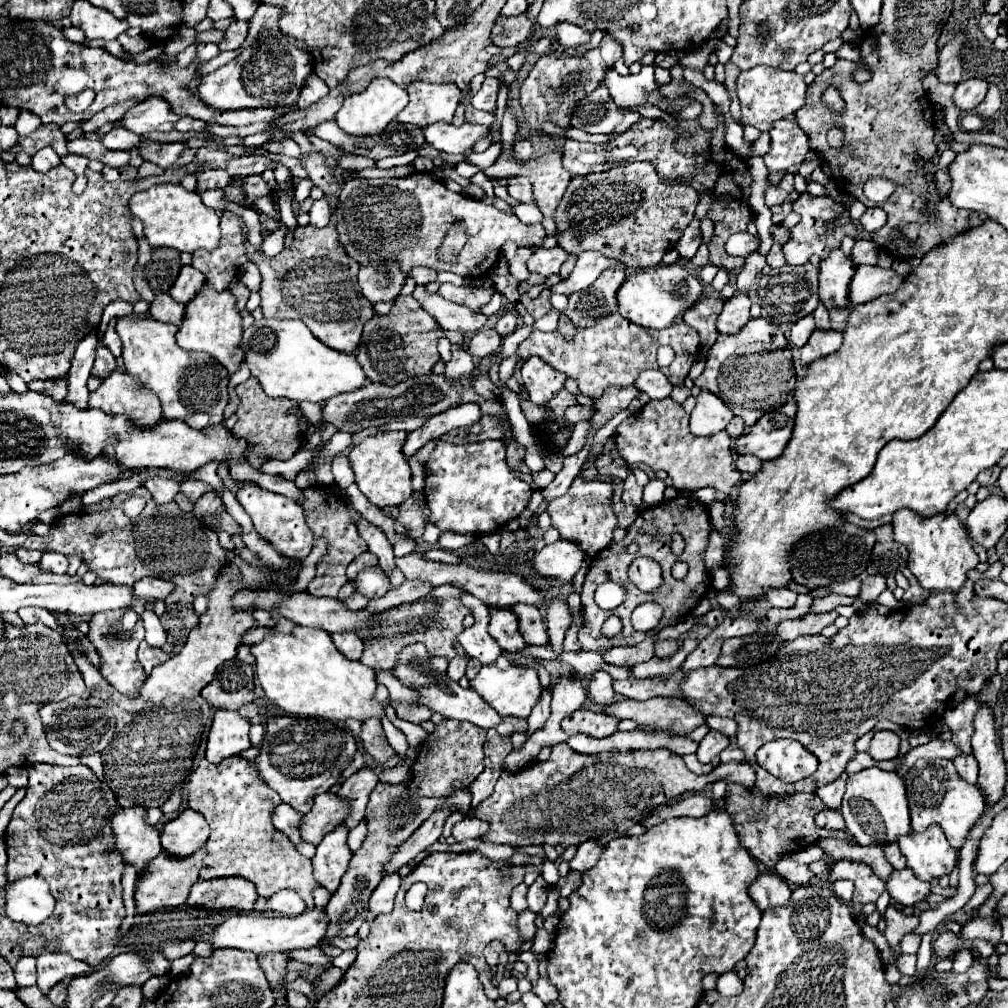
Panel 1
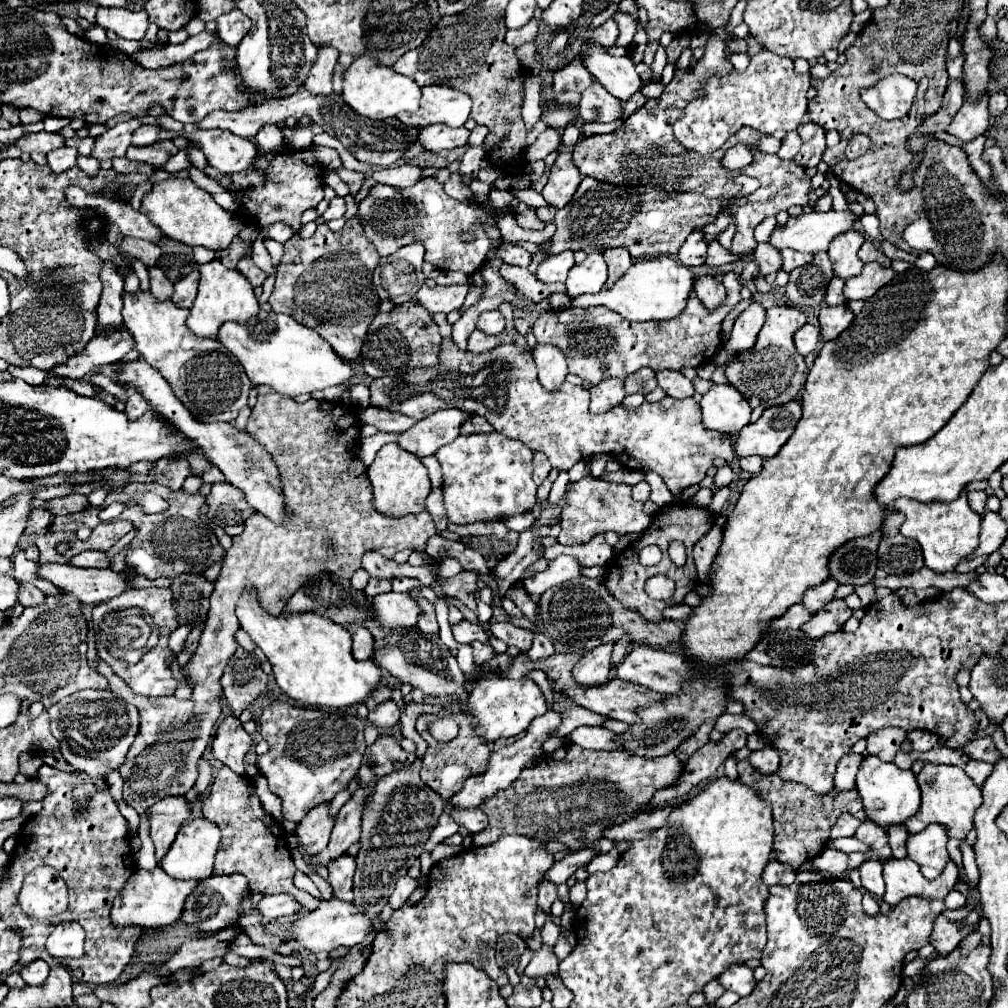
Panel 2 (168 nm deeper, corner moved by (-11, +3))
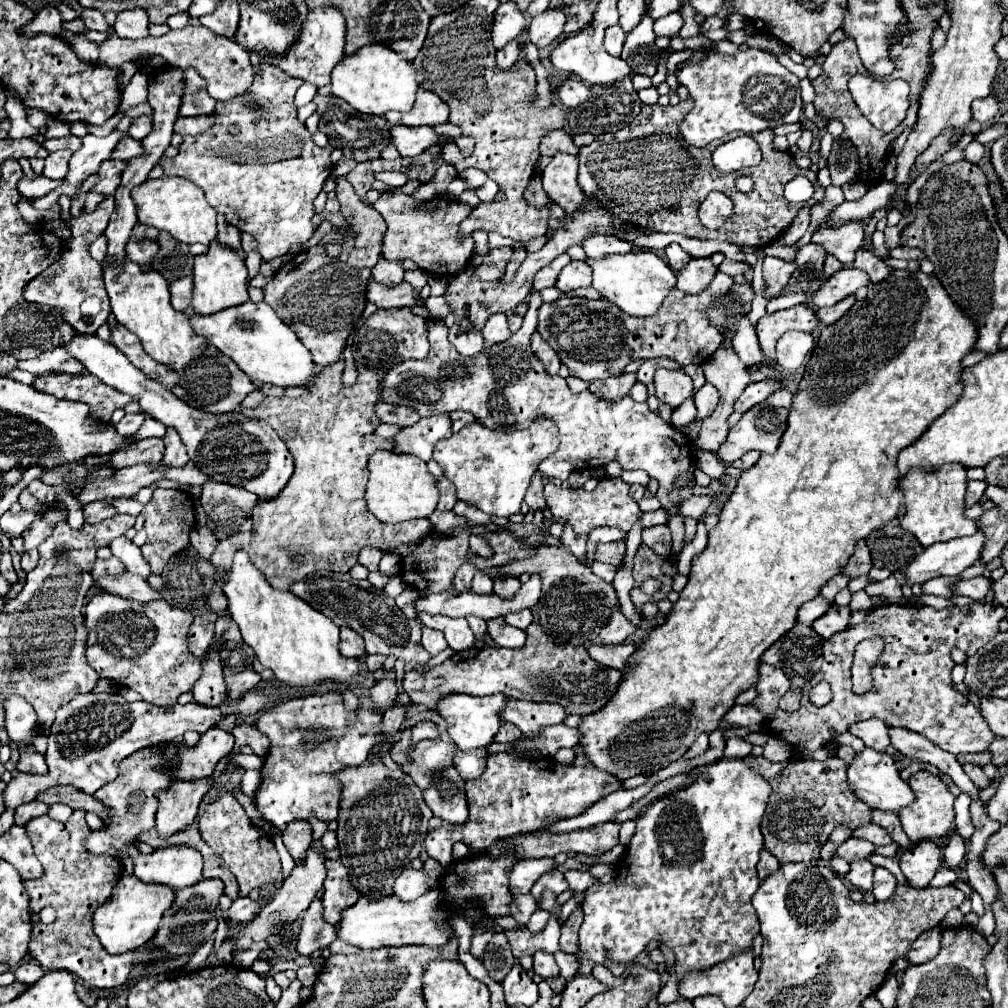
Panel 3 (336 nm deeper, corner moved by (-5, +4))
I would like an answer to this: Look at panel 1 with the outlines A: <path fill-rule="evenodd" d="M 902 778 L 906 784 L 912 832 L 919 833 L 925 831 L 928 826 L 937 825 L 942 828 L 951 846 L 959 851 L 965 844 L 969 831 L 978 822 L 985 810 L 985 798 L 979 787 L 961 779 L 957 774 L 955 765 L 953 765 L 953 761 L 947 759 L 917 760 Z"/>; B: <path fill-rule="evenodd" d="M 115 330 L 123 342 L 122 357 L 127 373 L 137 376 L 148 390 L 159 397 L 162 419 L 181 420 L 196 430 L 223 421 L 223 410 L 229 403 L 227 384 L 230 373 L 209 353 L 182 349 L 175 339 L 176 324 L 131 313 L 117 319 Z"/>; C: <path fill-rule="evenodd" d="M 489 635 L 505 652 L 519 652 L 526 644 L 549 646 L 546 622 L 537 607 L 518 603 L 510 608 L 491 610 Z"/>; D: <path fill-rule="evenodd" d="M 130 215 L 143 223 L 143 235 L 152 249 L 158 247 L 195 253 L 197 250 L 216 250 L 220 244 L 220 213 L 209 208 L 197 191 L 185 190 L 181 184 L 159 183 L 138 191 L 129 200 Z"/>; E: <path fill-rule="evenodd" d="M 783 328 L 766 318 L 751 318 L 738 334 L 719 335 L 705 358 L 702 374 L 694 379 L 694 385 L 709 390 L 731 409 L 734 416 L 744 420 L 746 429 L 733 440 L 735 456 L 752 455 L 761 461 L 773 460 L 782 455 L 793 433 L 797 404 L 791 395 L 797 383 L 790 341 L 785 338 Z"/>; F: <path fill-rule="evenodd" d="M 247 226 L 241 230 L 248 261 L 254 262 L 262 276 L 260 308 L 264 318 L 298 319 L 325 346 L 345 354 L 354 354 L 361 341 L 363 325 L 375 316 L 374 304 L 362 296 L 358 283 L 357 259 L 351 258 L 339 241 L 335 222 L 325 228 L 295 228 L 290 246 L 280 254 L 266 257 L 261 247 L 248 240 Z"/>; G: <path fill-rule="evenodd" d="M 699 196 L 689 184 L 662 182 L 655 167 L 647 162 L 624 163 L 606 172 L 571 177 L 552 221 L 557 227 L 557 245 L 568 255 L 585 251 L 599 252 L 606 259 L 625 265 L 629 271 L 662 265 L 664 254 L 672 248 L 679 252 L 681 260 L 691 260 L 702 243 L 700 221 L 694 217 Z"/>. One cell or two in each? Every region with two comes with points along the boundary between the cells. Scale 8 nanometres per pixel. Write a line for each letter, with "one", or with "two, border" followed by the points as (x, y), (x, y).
A: one
B: one
C: two, border (510, 608), (517, 620), (518, 632), (526, 643)
D: one
E: two, border (790, 400), (788, 399), (779, 407), (765, 411), (746, 428)
F: one
G: two, border (694, 217), (681, 232), (674, 247)

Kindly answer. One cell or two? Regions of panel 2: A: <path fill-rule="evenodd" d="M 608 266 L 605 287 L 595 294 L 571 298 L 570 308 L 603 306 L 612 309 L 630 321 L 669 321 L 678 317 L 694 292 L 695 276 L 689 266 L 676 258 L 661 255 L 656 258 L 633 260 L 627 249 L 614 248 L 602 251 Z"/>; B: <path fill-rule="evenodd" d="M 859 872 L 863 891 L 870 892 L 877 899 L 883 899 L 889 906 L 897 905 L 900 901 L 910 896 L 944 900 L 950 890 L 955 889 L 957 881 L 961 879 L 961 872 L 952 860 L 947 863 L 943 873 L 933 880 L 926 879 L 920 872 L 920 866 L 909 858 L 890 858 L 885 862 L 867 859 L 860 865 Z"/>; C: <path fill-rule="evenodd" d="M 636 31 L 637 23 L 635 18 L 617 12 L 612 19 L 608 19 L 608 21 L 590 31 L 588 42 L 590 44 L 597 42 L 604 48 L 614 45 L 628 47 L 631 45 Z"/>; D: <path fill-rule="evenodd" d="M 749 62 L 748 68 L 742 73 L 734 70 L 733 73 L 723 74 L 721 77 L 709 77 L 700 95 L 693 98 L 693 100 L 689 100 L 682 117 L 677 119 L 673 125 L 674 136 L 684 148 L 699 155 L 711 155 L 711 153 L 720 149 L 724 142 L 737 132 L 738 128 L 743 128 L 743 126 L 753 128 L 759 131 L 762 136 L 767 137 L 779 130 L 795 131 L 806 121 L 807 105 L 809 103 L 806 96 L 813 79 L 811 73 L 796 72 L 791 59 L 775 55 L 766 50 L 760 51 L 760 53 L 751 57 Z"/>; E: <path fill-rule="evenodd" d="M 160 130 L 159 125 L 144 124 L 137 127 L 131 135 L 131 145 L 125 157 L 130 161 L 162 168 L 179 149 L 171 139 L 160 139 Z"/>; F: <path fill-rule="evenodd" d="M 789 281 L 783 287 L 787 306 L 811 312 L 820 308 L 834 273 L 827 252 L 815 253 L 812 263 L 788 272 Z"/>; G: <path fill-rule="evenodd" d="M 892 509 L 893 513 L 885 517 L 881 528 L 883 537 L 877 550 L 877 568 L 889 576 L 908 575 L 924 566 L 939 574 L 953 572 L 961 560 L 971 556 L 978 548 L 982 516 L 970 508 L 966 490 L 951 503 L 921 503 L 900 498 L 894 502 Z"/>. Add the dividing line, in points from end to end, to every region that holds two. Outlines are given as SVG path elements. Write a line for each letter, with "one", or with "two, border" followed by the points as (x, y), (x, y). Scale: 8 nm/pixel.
A: two, border (634, 261), (613, 284), (605, 287)
B: two, border (883, 862), (884, 893), (882, 898)
C: two, border (613, 17), (618, 29), (615, 44)
D: one
E: two, border (159, 139), (143, 146), (131, 145)
F: one
G: two, border (894, 511), (899, 511), (903, 515), (899, 531), (917, 542), (921, 548), (924, 565)

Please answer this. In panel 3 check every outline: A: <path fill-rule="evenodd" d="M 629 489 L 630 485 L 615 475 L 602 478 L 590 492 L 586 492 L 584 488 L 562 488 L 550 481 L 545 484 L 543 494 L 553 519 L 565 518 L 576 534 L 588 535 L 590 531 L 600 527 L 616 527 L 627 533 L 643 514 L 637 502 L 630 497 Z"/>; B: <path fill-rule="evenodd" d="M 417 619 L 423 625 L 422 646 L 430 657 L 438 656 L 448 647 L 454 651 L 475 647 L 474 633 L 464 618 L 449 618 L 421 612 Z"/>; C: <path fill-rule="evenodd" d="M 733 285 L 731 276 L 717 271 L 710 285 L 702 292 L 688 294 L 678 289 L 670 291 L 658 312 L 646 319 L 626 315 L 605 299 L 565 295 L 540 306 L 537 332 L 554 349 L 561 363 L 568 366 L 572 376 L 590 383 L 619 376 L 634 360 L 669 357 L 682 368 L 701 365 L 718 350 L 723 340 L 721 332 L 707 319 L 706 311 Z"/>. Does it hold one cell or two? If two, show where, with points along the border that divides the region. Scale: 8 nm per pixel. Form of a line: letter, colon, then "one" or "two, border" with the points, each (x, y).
A: one
B: two, border (423, 627), (428, 626), (439, 630), (449, 646)
C: one

